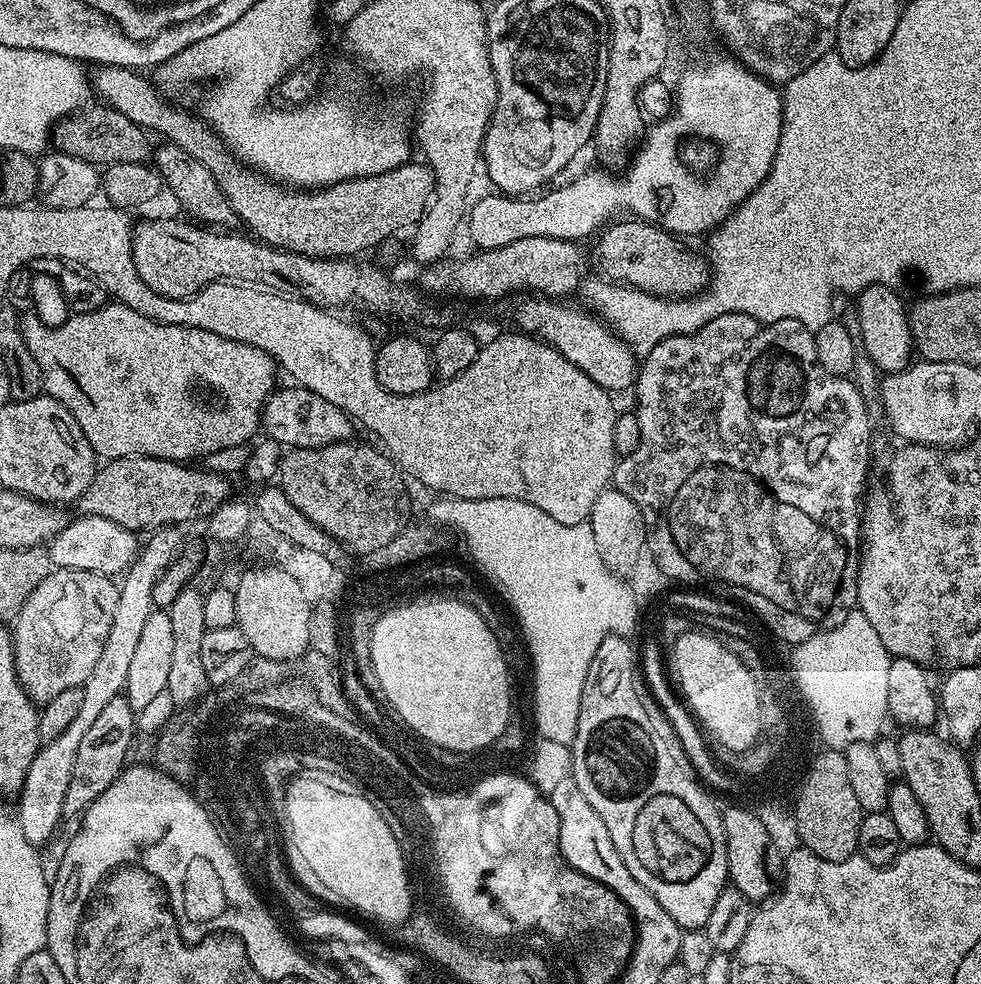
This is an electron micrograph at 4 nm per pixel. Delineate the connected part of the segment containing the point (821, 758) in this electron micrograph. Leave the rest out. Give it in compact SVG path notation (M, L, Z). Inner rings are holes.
M843 751L820 752L813 758L808 770L811 773L808 787L803 789L803 795L795 802L801 845L818 854L818 858L826 858L830 862L842 862L857 855L862 813L858 798L850 787L850 774L846 770Z

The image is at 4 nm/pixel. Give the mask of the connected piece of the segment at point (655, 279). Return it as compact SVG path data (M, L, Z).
M620 218L609 223L599 233L598 239L596 268L600 272L597 273L609 281L665 298L695 296L708 287L709 261L701 253L700 257L698 253L691 252L683 239L656 224L635 218Z

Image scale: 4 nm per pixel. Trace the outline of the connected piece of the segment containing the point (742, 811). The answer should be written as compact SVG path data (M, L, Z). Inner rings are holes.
M725 807L722 815L728 879L731 887L740 891L750 902L771 901L778 891L778 877L782 872L782 860L774 851L765 826L751 807L728 809Z

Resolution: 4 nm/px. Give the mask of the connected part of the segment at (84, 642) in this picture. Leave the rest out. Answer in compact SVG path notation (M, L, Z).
M57 567L49 576L42 578L42 582L38 582L38 590L26 598L14 617L16 625L10 628L16 673L33 704L46 705L50 698L58 698L62 690L80 688L86 678L90 678L90 670L94 670L102 654L102 646L106 646L106 634L110 634L110 625L114 622L114 606L119 593L117 581L113 577L80 569Z

